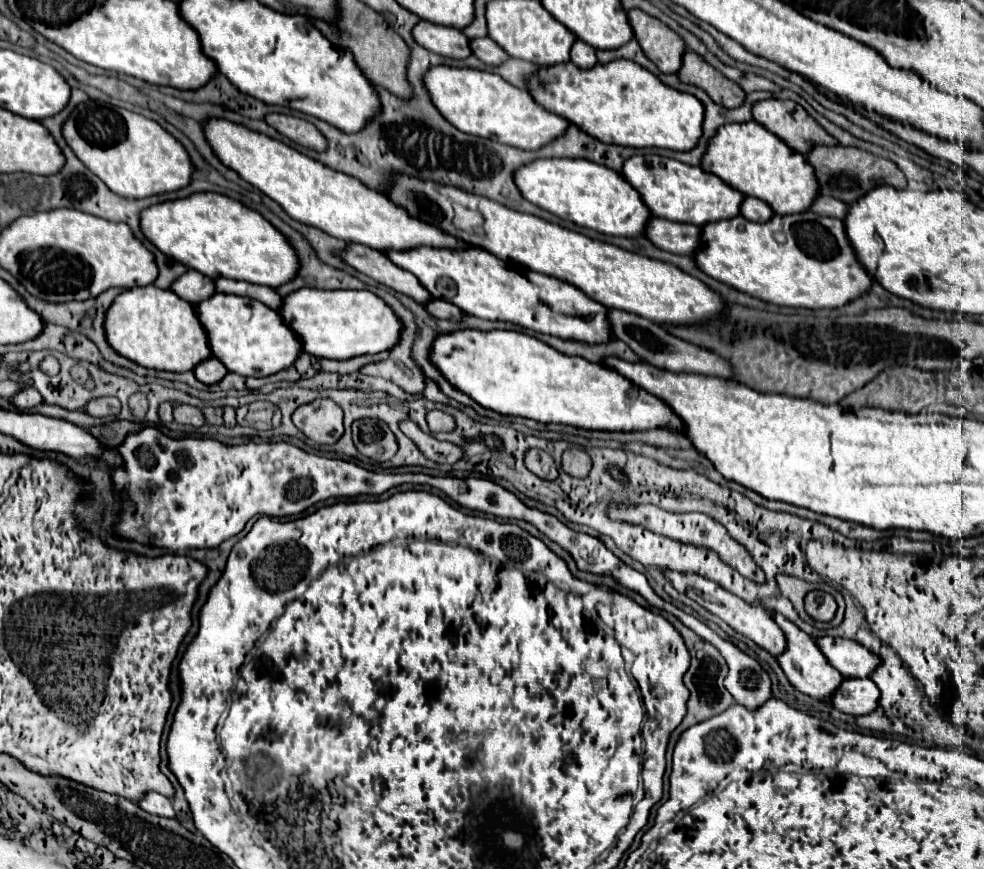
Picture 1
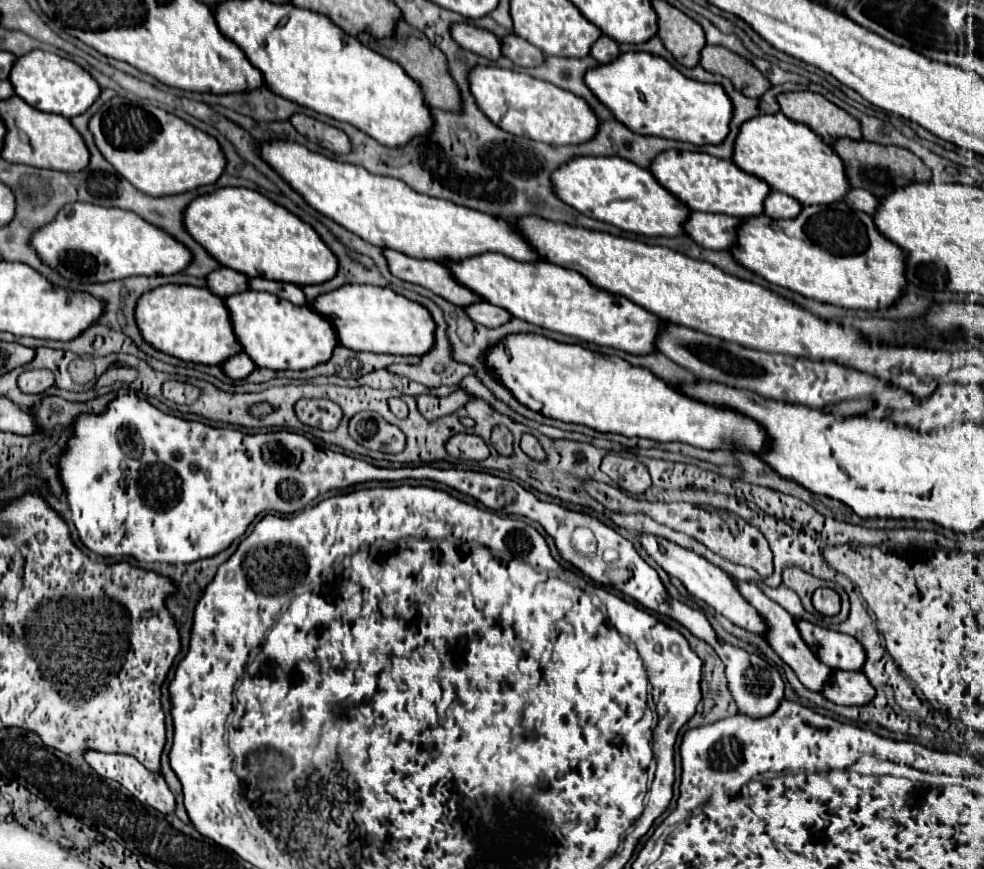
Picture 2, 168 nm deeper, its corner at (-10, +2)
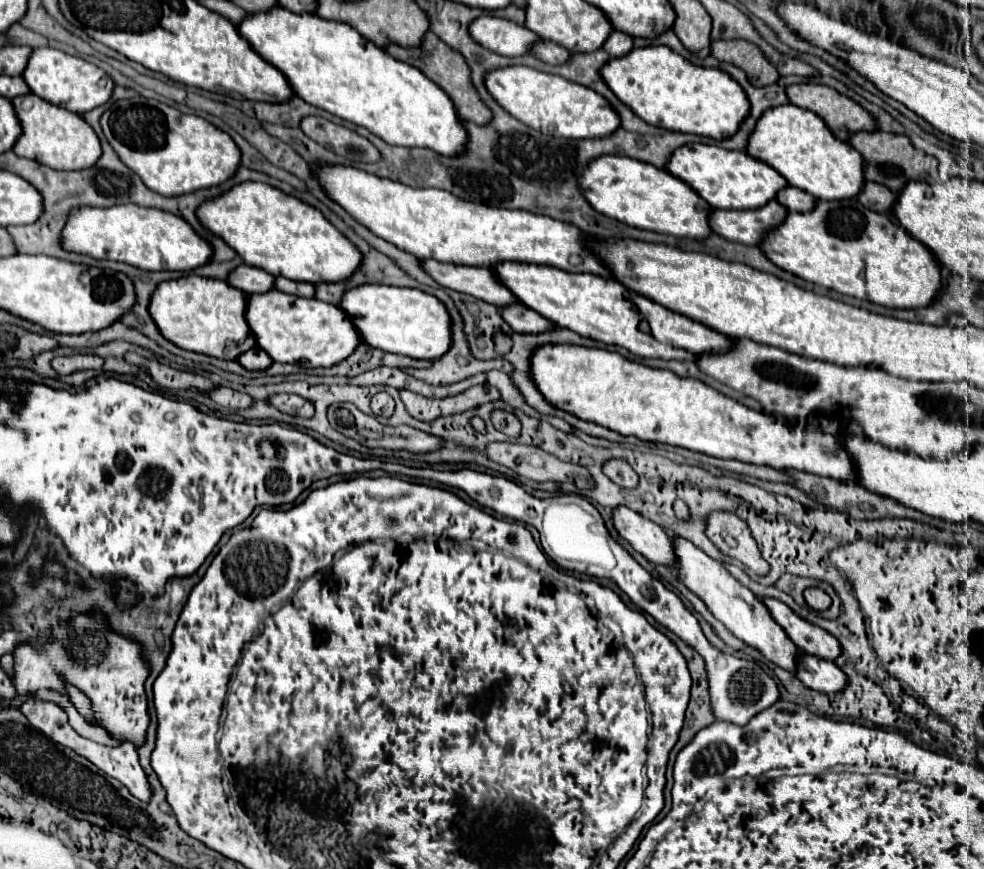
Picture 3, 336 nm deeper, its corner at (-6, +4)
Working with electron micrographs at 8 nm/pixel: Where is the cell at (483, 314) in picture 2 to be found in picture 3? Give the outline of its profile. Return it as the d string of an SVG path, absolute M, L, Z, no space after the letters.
M510 304L502 310L504 320L516 330L526 334L542 334L548 330L554 330L554 324L548 320L542 320L538 312L530 312L530 308L524 308L524 304Z

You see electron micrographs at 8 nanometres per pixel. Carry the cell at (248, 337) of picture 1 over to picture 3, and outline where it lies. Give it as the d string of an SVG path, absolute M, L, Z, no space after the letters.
M280 290L248 296L248 324L258 338L258 346L266 350L274 362L296 364L304 368L330 368L346 360L362 342L358 328L344 310L316 298L290 296Z

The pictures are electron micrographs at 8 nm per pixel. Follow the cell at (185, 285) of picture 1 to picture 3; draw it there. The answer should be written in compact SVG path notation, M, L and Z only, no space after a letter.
M242 264L238 266L228 282L234 286L234 288L240 288L248 294L260 294L260 292L270 292L274 290L274 276L270 276L266 270L262 268L254 268L254 266L248 266L248 264Z

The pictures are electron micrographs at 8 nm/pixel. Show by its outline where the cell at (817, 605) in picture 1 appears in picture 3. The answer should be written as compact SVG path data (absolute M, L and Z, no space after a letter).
M806 588L804 598L806 598L806 604L816 612L828 610L828 606L830 606L830 596L820 588Z

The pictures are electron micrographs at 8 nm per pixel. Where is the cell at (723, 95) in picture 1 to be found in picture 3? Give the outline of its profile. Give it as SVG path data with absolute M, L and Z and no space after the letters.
M740 38L714 40L712 56L716 56L720 62L730 62L746 70L754 86L768 86L780 78L776 66L770 64L764 52L756 44L750 44L748 40L740 40Z

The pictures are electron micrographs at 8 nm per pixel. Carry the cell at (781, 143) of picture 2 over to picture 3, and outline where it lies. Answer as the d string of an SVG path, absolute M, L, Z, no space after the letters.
M784 104L762 114L748 140L748 154L778 170L792 186L798 186L818 200L856 198L862 190L862 156L848 142L838 140L826 122L804 108Z

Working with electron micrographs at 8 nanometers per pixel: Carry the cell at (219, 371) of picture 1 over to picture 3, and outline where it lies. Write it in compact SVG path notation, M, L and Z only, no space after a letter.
M252 348L252 350L244 352L244 354L238 358L238 362L240 362L246 370L266 370L266 368L272 364L270 356L268 356L266 352L262 352L262 348Z

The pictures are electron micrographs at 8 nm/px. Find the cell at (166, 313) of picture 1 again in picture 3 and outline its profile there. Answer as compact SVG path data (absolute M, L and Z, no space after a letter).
M184 276L162 282L150 302L150 314L162 336L172 344L222 360L238 360L238 356L256 346L254 334L246 324L246 292L218 278Z

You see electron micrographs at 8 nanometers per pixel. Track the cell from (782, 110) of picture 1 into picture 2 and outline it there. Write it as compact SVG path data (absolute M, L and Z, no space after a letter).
M784 92L778 96L780 112L794 122L810 126L826 144L840 138L860 140L860 124L842 108L814 92Z

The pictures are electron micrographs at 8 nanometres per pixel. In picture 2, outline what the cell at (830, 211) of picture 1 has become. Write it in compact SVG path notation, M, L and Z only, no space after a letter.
M850 190L844 196L844 202L846 202L846 206L850 206L854 210L862 210L866 214L874 214L876 206L878 206L878 200L868 190Z

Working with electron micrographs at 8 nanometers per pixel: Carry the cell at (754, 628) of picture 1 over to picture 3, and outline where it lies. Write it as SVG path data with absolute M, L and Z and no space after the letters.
M618 506L612 508L612 522L616 532L630 542L630 546L640 552L646 560L652 564L664 564L674 566L674 554L672 554L672 538L652 520L646 520L638 512Z

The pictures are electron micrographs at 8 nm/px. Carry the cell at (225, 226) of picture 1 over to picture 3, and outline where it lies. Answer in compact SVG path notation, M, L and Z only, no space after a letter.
M242 182L198 208L200 222L228 242L244 260L274 276L298 282L342 282L362 264L362 252L324 214L264 182Z

